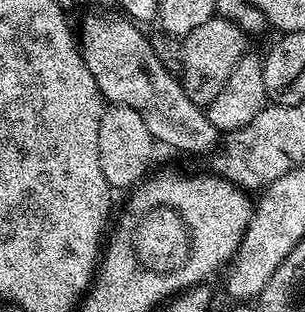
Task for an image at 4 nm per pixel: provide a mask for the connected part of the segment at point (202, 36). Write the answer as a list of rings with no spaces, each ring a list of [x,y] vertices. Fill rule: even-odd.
[[[217,16],[202,23],[202,27],[194,27],[194,31],[183,38],[185,69],[182,84],[195,105],[207,107],[211,101],[218,99],[218,91],[222,91],[222,87],[226,87],[226,79],[230,79],[230,71],[234,71],[238,59],[249,52],[248,41],[249,38],[237,25]]]

